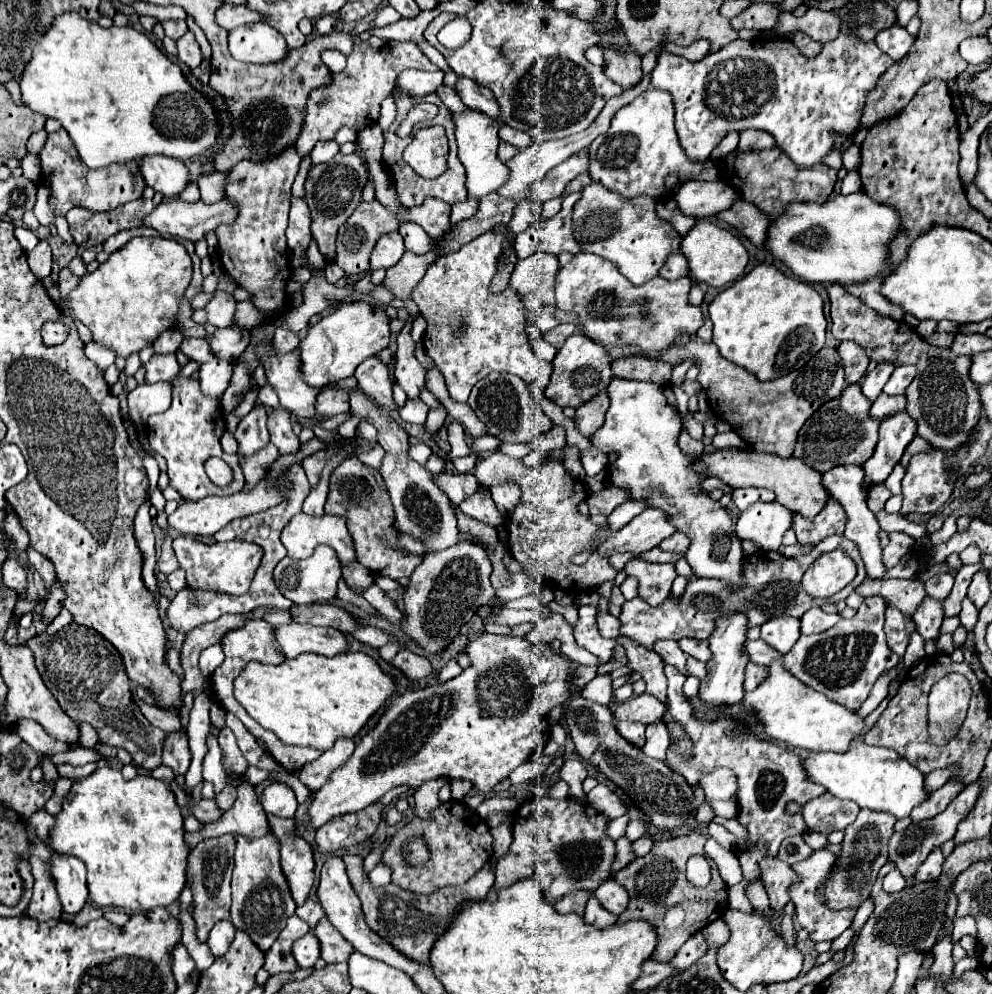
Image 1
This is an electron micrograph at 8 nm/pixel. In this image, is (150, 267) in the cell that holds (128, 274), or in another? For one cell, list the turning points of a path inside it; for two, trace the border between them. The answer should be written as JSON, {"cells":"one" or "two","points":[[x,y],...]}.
{"cells":"one","points":[[139,272]]}

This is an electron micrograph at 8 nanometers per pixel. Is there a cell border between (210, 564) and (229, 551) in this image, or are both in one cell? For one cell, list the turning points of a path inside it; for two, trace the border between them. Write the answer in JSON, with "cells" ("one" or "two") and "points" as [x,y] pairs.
{"cells":"one","points":[[218,558]]}

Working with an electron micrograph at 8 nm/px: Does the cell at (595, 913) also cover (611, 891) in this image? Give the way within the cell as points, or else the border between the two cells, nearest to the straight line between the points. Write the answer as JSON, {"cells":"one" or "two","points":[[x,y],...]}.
{"cells":"two","points":[[593,892],[600,901],[600,904],[608,912],[618,917]]}

